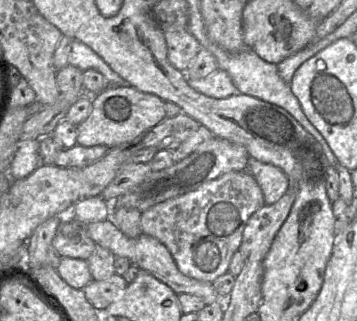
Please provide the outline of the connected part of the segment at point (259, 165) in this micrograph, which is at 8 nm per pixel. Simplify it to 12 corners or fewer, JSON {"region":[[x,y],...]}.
{"region":[[249,157],[247,170],[265,205],[278,202],[290,181],[278,167]]}

